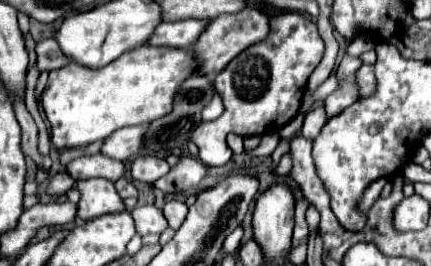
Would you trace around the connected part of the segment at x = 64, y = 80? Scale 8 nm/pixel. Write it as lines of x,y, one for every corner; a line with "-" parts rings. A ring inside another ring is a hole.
147,44
123,54
121,58
99,70
79,66
77,62
67,64
59,70
51,70
41,100
47,120
51,122
51,142
57,148
79,148
95,140
103,140
107,138
107,134
113,134
115,130
121,130
125,126
153,122
155,118
161,118
163,114
171,112
175,90
179,90
179,82
183,82
183,78
193,74
197,74
197,58
195,54
191,54
191,50
171,50
167,46
147,46

